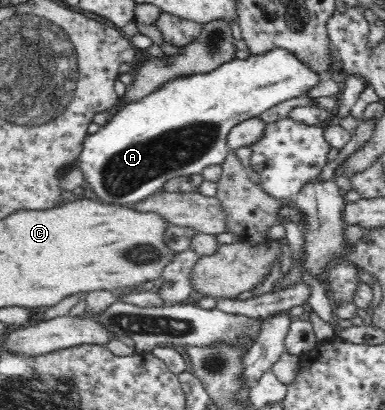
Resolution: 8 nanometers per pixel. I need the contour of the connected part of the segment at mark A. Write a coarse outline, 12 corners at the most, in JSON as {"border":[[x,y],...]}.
{"border":[[285,49],[179,77],[88,135],[122,206],[222,165],[236,125],[321,78]]}

